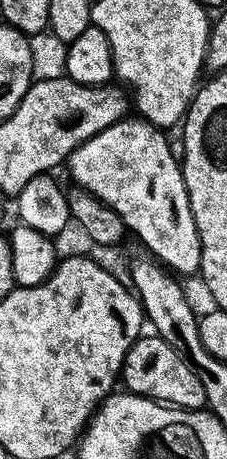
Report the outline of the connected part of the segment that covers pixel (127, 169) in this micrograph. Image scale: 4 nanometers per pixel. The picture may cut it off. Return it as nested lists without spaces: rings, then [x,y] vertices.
[[[124,118],[118,120],[113,126],[109,126],[105,130],[101,130],[101,134],[93,134],[93,138],[89,138],[81,146],[77,146],[77,150],[73,150],[73,154],[68,156],[65,161],[65,168],[71,171],[71,176],[78,187],[89,190],[89,194],[93,194],[101,203],[109,205],[113,210],[117,210],[119,217],[123,219],[124,229],[128,233],[135,232],[135,236],[144,244],[146,251],[154,256],[160,264],[166,266],[172,273],[178,274],[180,277],[196,275],[199,272],[199,263],[201,262],[201,242],[197,234],[197,226],[193,222],[193,214],[191,213],[191,203],[187,197],[187,187],[183,181],[183,170],[180,161],[177,159],[177,152],[171,149],[171,144],[167,141],[168,133],[164,129],[153,126],[148,120],[142,118]]]

